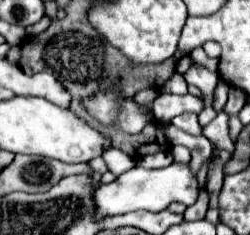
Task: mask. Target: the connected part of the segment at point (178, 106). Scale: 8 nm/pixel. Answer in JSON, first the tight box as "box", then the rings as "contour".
{"box":[153,94,203,124],"contour":[[[159,94],[157,100],[153,102],[153,114],[155,120],[161,124],[169,124],[173,116],[183,114],[183,112],[201,112],[203,102],[197,96],[185,94],[185,96],[175,96],[175,94]]]}

